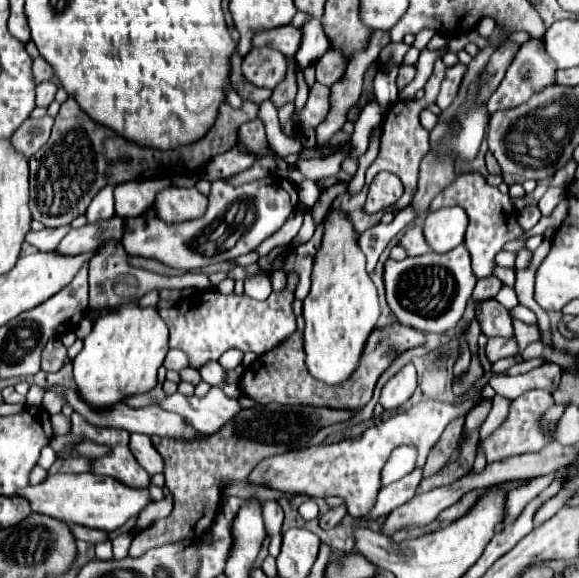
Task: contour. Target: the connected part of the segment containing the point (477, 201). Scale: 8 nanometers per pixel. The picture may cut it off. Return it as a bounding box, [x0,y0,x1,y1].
[429,172,523,278]

